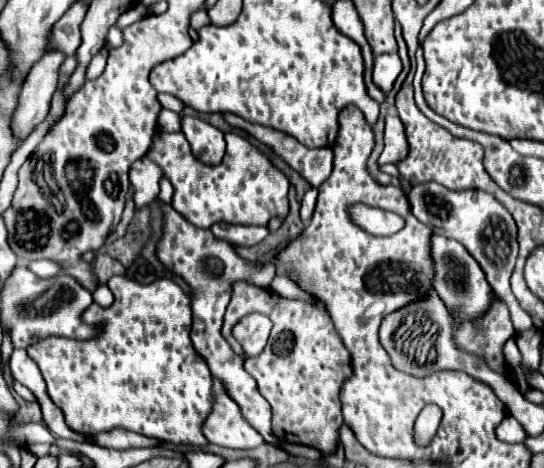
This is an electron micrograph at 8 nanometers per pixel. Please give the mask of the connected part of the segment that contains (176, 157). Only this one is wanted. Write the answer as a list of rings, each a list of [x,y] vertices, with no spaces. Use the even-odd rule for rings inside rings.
[[[158,132],[148,150],[148,158],[156,162],[174,186],[172,208],[198,228],[210,228],[216,222],[256,224],[264,226],[272,216],[288,214],[288,178],[270,164],[270,160],[248,140],[226,134],[226,154],[220,164],[208,166],[194,158],[182,132]]]

